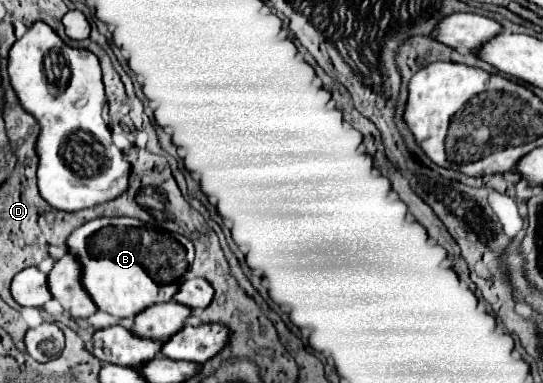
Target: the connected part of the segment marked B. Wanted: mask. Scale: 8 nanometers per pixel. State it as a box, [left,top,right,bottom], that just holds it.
[67,217,193,317]

